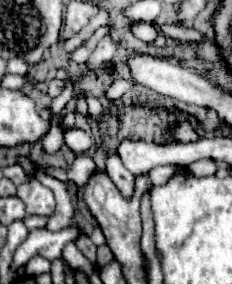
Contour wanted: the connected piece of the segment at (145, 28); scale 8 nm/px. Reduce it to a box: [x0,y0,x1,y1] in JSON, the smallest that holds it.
[138,23,158,43]

